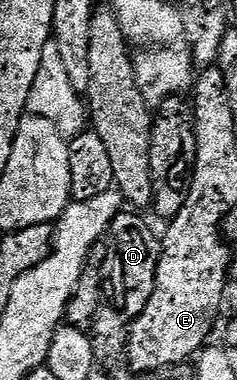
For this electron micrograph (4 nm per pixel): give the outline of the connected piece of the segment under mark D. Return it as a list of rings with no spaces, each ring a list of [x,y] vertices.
[[[121,212],[112,219],[105,233],[105,260],[101,264],[105,291],[110,292],[109,303],[124,320],[136,320],[154,294],[157,264],[160,261],[160,240],[137,213]]]

